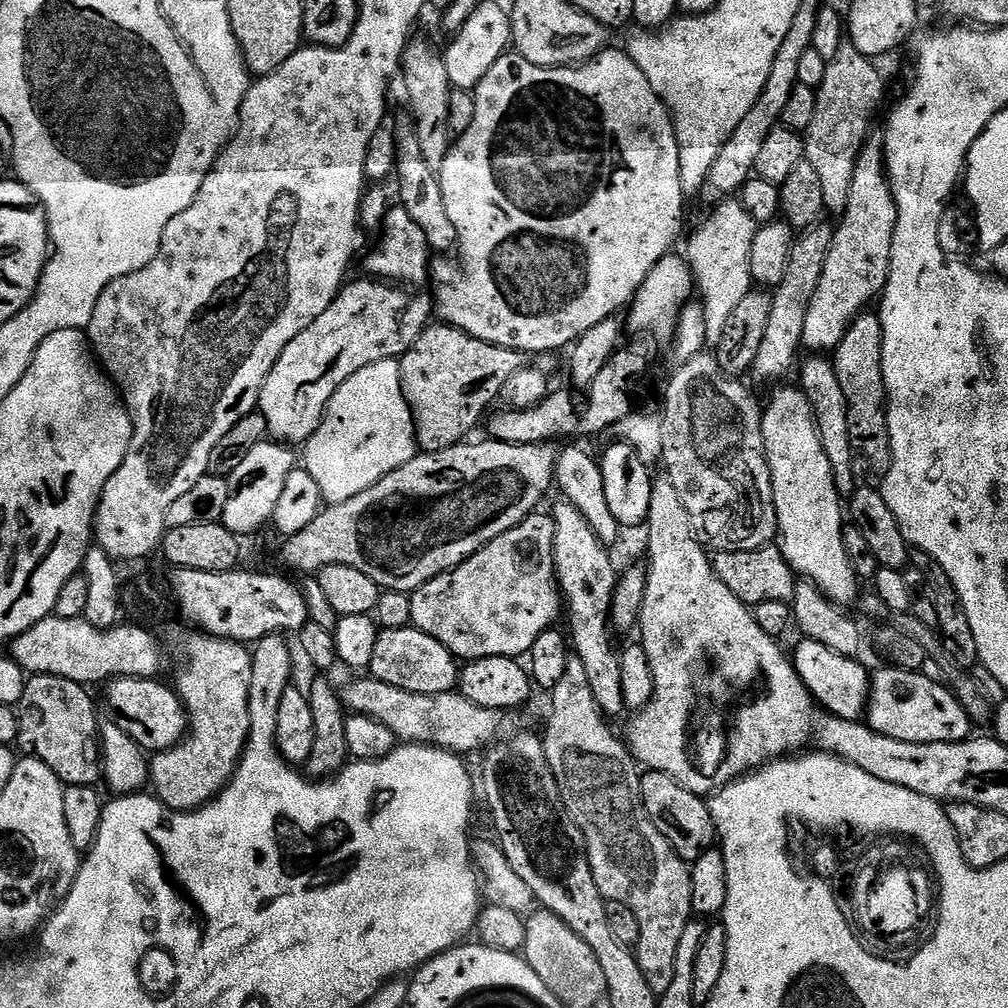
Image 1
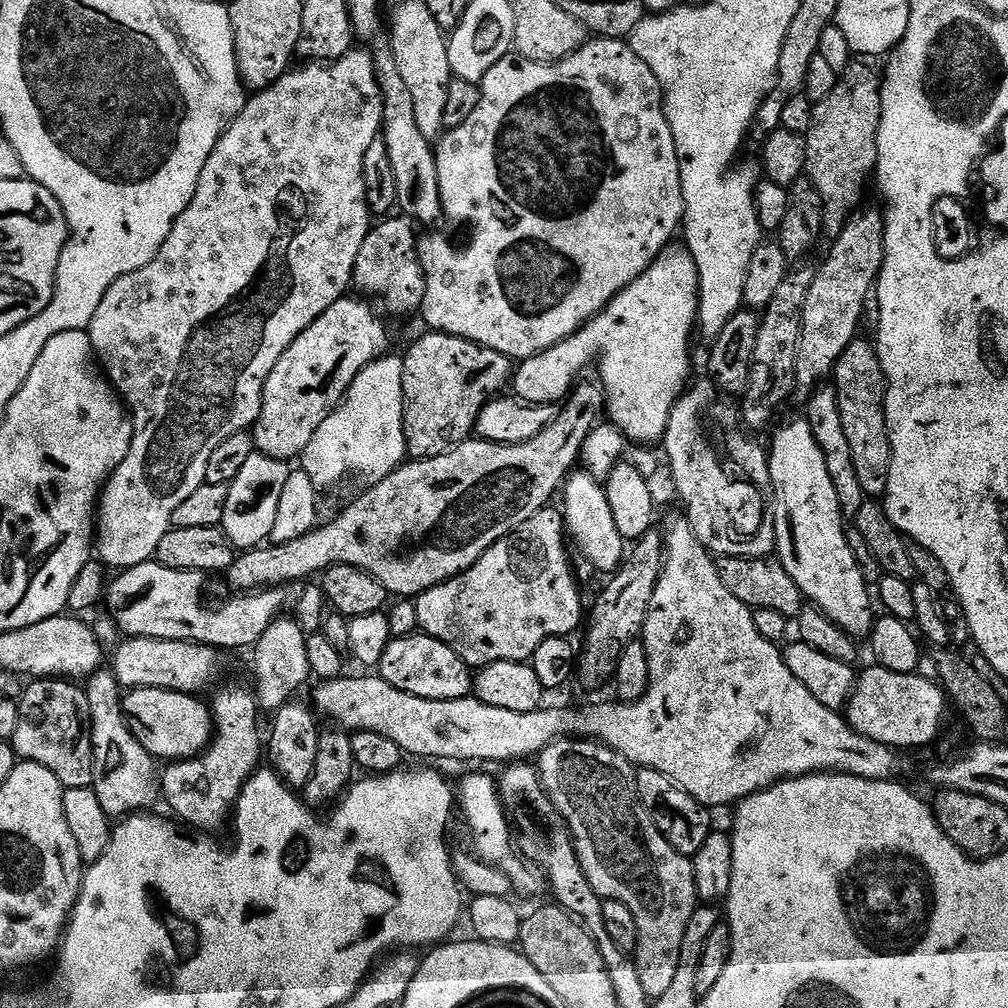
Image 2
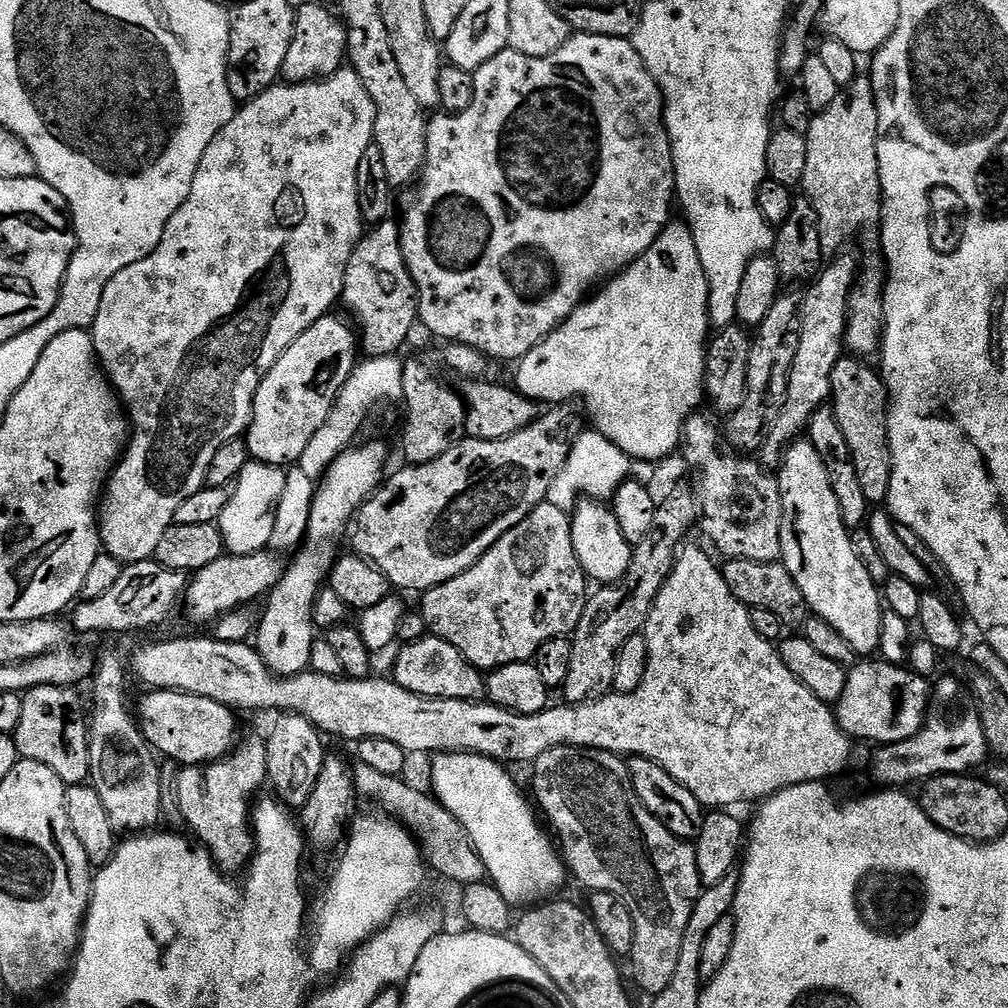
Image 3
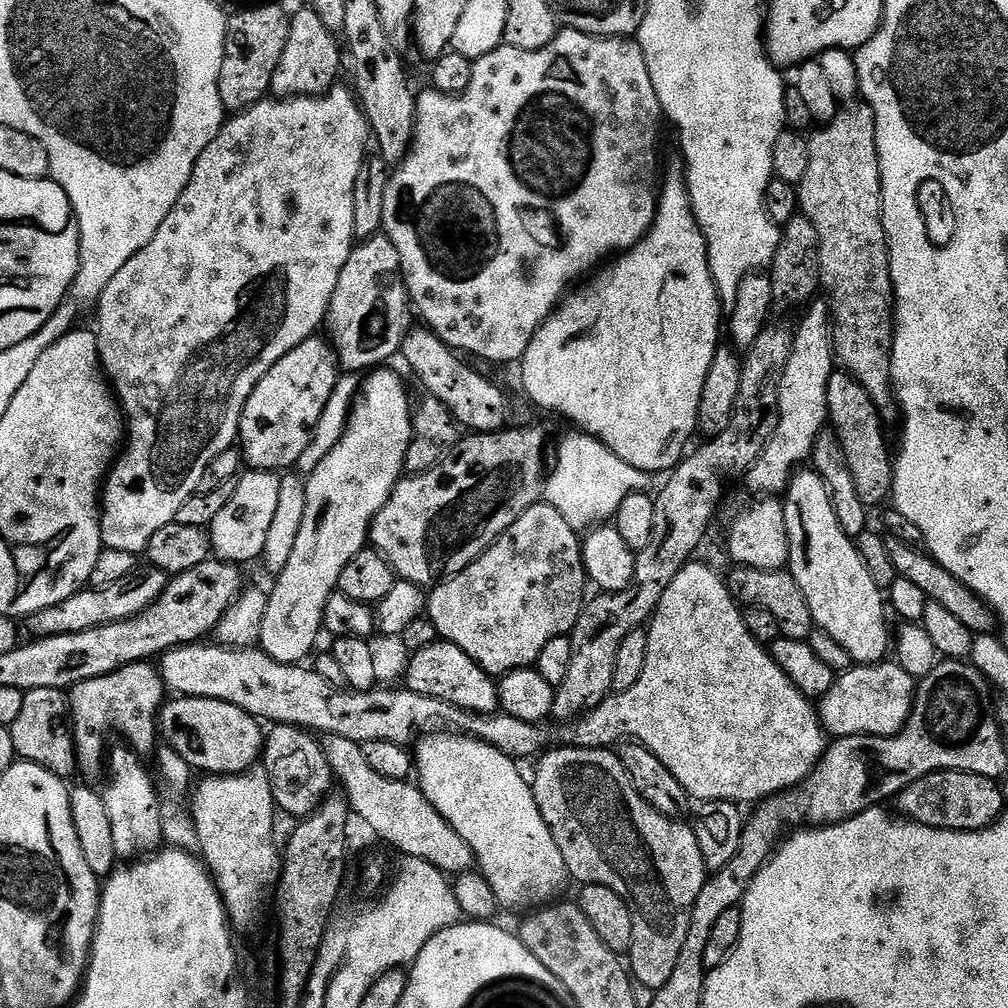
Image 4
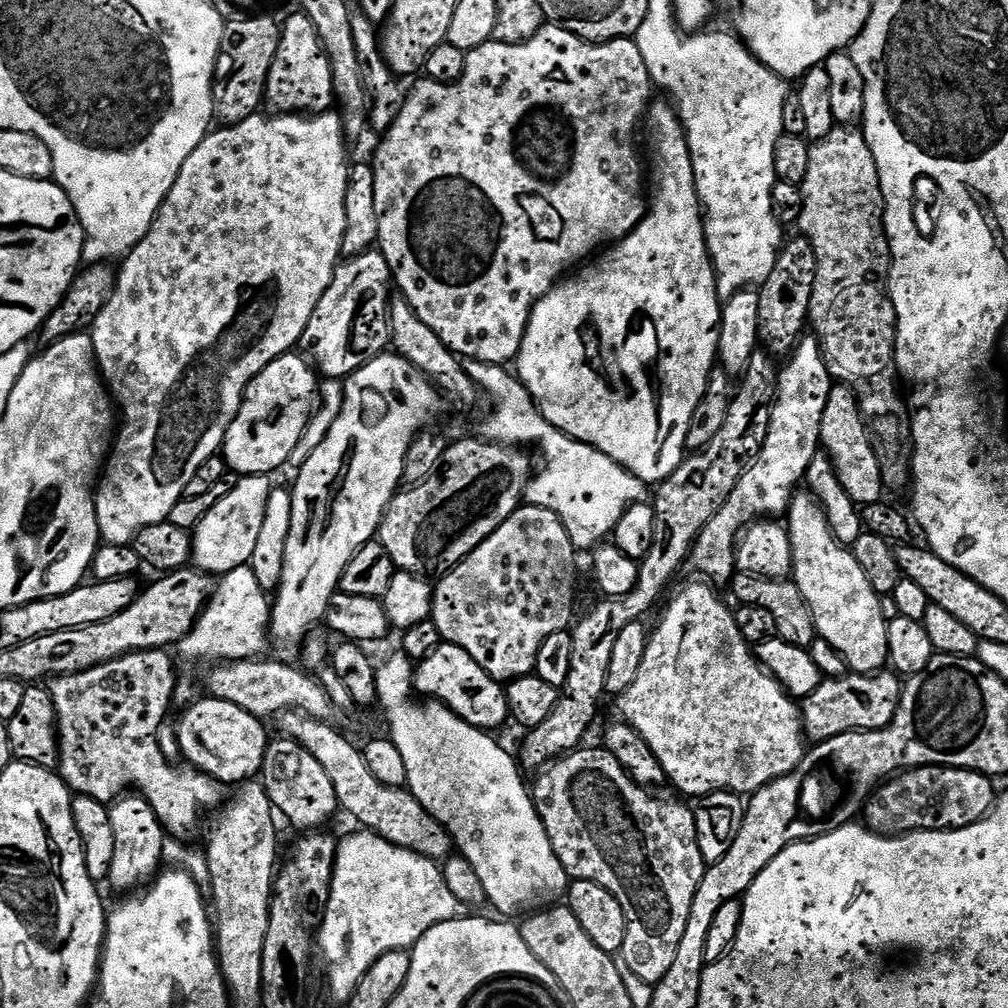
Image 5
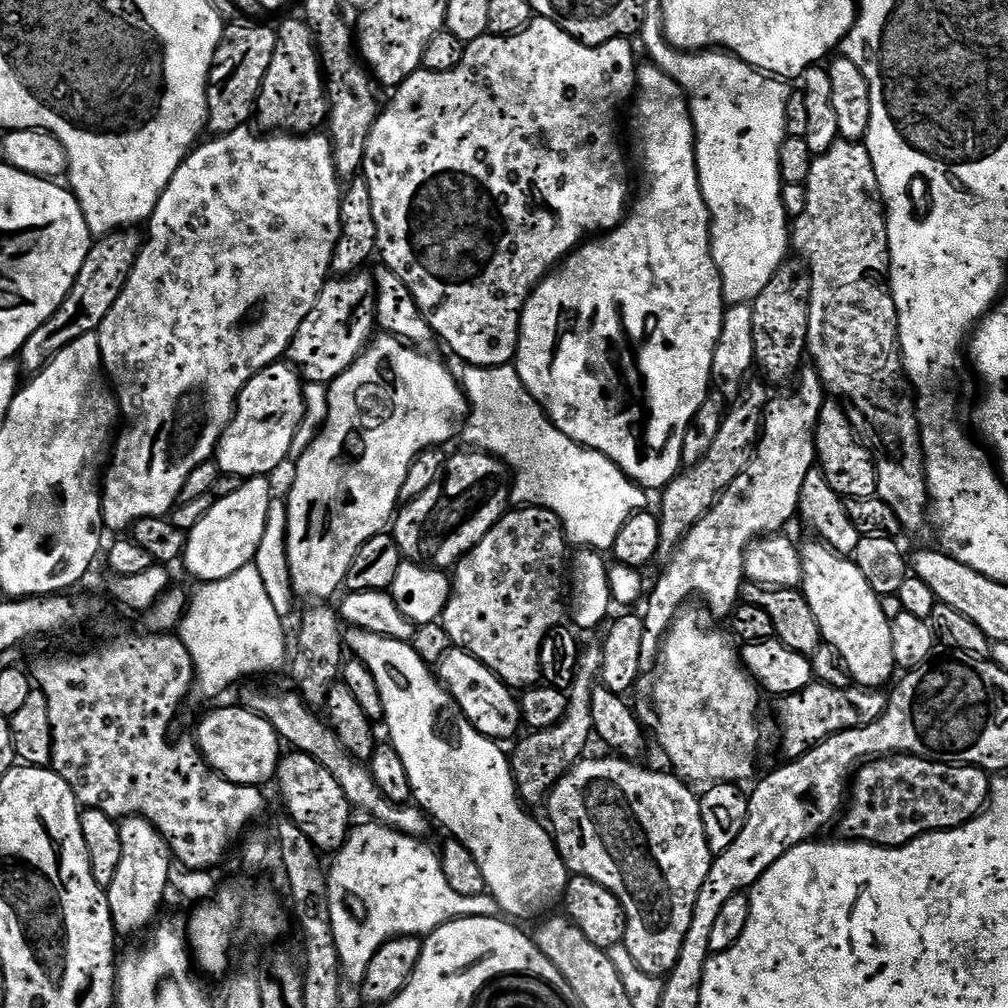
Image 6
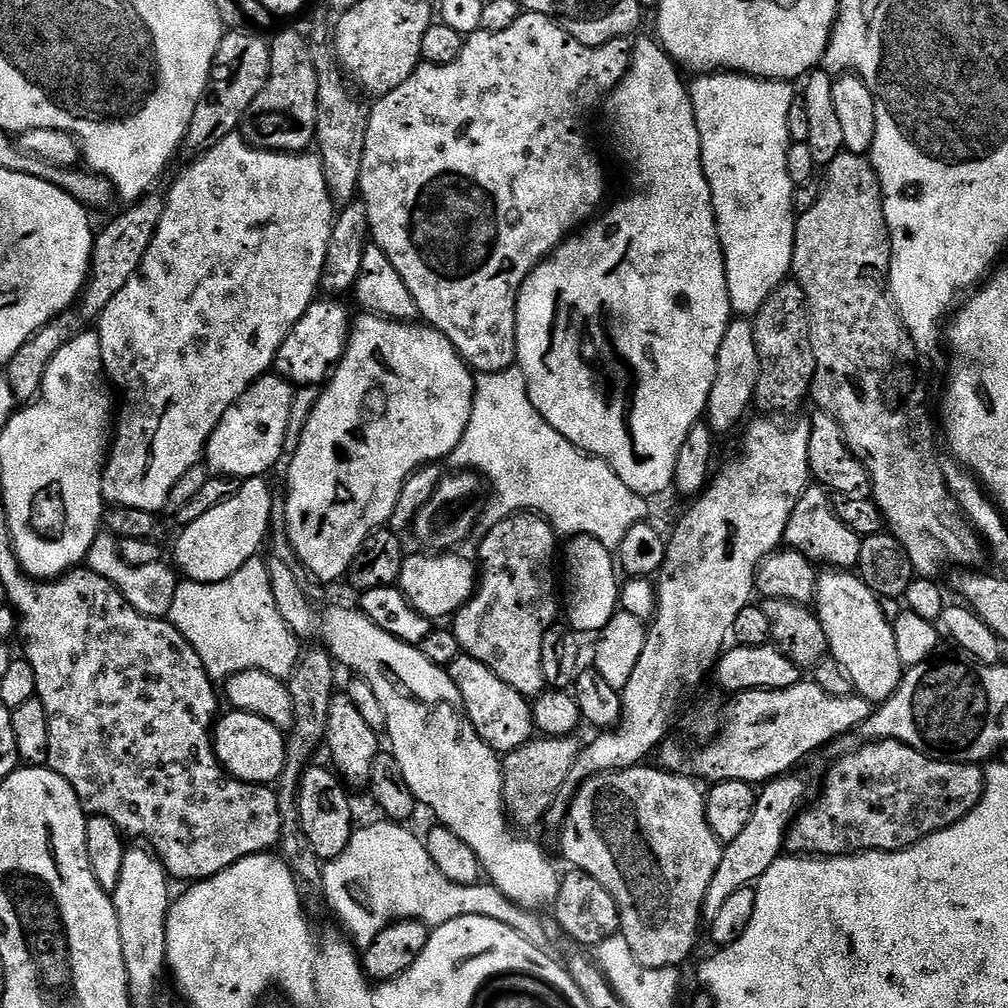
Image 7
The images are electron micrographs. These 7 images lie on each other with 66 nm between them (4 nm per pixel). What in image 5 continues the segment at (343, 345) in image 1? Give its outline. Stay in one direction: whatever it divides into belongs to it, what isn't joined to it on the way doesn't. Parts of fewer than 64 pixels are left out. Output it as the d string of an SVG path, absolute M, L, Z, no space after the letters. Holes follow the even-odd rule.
M285 354L270 362L244 392L244 401L234 422L230 422L230 430L226 430L222 449L224 461L237 477L273 474L304 440L304 431L312 420L318 372L303 355L296 355Z

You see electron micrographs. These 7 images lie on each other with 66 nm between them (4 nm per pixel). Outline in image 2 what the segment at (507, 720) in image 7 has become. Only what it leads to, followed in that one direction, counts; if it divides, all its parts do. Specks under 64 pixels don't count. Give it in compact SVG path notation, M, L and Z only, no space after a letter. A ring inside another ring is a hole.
M423 634L398 636L389 640L378 665L378 674L390 682L390 686L406 694L414 694L414 698L457 700L472 696L474 692L474 672L468 663L454 654L450 646Z

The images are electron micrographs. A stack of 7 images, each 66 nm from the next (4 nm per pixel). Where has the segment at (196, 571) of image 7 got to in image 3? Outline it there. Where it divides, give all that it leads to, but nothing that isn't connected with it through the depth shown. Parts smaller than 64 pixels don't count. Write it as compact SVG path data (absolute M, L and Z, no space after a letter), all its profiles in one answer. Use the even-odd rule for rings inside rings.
M250 462L244 467L232 488L230 502L226 502L226 510L222 510L218 521L225 549L231 555L245 556L268 548L270 533L274 530L274 518L278 516L278 502L282 502L285 486L286 471L283 467L259 462Z

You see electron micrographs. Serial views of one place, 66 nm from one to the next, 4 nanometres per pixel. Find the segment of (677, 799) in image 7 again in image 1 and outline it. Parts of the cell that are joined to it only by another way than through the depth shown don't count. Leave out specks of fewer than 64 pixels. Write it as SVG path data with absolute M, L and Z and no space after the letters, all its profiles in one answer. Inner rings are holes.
M569 659L566 674L562 674L558 686L551 688L550 696L552 713L548 716L548 729L542 732L542 739L546 762L550 764L550 770L558 782L560 801L564 803L571 820L582 830L590 870L605 901L622 902L622 906L630 906L631 912L637 916L640 942L635 949L636 961L638 966L642 966L642 974L650 990L654 990L659 998L666 994L666 990L670 990L670 982L674 978L674 961L678 958L678 942L694 918L690 902L692 869L673 850L670 842L658 834L654 822L650 822L640 800L641 773L638 765L627 743L621 737L619 740L608 729L609 721L594 702L594 692L590 690L590 680L586 678L586 670L580 660Z

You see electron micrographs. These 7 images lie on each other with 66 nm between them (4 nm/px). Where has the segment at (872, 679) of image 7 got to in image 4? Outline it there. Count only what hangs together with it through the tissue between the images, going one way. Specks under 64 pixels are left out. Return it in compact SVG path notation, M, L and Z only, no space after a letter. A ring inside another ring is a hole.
M811 470L797 471L788 481L782 496L784 517L786 518L786 538L788 539L787 571L802 586L802 594L806 594L806 602L810 602L810 614L813 625L826 633L850 654L853 665L878 664L890 652L890 628L888 632L888 616L886 596L879 586L870 578L870 570L860 557L853 537L847 536L838 526L838 518L834 515L834 506L830 506L830 494L826 494L826 486L820 475Z

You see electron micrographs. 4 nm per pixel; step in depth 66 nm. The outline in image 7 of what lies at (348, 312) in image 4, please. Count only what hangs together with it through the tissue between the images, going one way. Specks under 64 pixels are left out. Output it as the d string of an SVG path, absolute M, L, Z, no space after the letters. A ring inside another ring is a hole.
M336 298L313 300L306 314L302 314L302 318L298 318L298 322L286 334L276 355L275 375L287 380L297 389L308 388L311 384L320 386L327 381L333 368L344 357L344 348L348 345L350 316L348 320L348 308L340 303L344 302Z

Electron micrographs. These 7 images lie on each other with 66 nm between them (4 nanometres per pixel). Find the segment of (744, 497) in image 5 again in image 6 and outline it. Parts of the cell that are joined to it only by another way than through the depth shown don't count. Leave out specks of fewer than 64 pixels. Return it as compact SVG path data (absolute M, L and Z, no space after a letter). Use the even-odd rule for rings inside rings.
M801 367L798 379L795 381L793 390L789 396L780 396L769 399L768 409L764 412L764 428L760 432L760 440L756 443L756 453L752 455L752 461L748 468L720 497L716 499L716 505L710 509L699 522L686 534L686 538L678 546L678 550L667 561L664 573L656 580L656 585L651 585L646 596L642 619L644 621L644 637L642 638L642 662L641 673L648 674L656 668L661 656L661 645L665 636L672 628L673 622L681 612L685 611L687 600L697 596L703 607L713 617L731 617L736 605L741 603L742 593L746 583L744 575L744 563L748 548L755 540L765 536L775 536L783 533L784 528L791 522L792 516L797 515L800 507L800 495L802 494L802 482L806 482L806 474L810 474L812 468L817 467L816 462L816 427L818 426L818 414L822 414L822 406L826 399L824 383L817 374L815 367Z

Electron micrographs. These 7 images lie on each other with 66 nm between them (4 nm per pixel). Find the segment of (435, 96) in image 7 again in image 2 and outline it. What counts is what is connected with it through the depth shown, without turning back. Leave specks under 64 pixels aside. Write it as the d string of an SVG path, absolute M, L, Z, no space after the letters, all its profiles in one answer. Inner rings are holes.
M624 38L589 39L574 54L552 64L540 64L525 60L519 54L509 54L486 70L479 86L480 101L474 114L457 128L447 129L434 148L443 219L446 224L448 220L452 233L447 236L444 232L436 232L440 230L432 230L429 236L421 235L416 245L426 282L422 317L431 331L461 336L484 348L498 350L498 354L513 362L523 362L584 327L622 289L638 279L663 248L673 243L675 236L672 235L675 232L677 235L684 218L678 150L664 113L664 91L660 89L658 78L654 78L654 70L634 54L631 43Z

